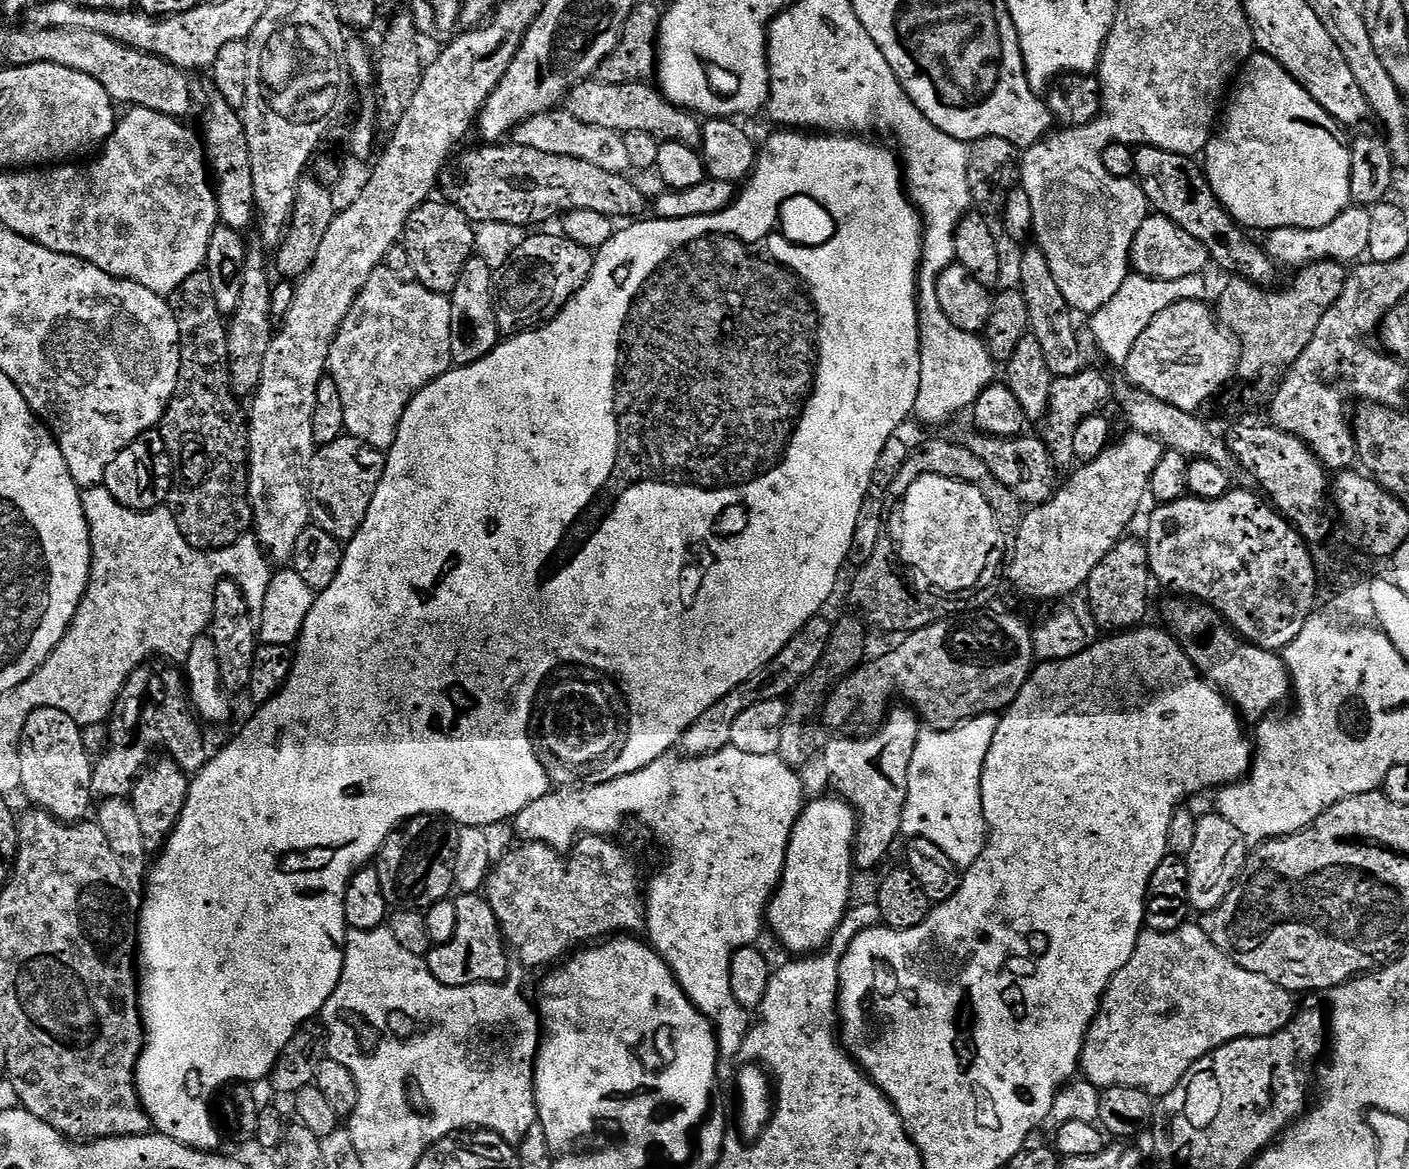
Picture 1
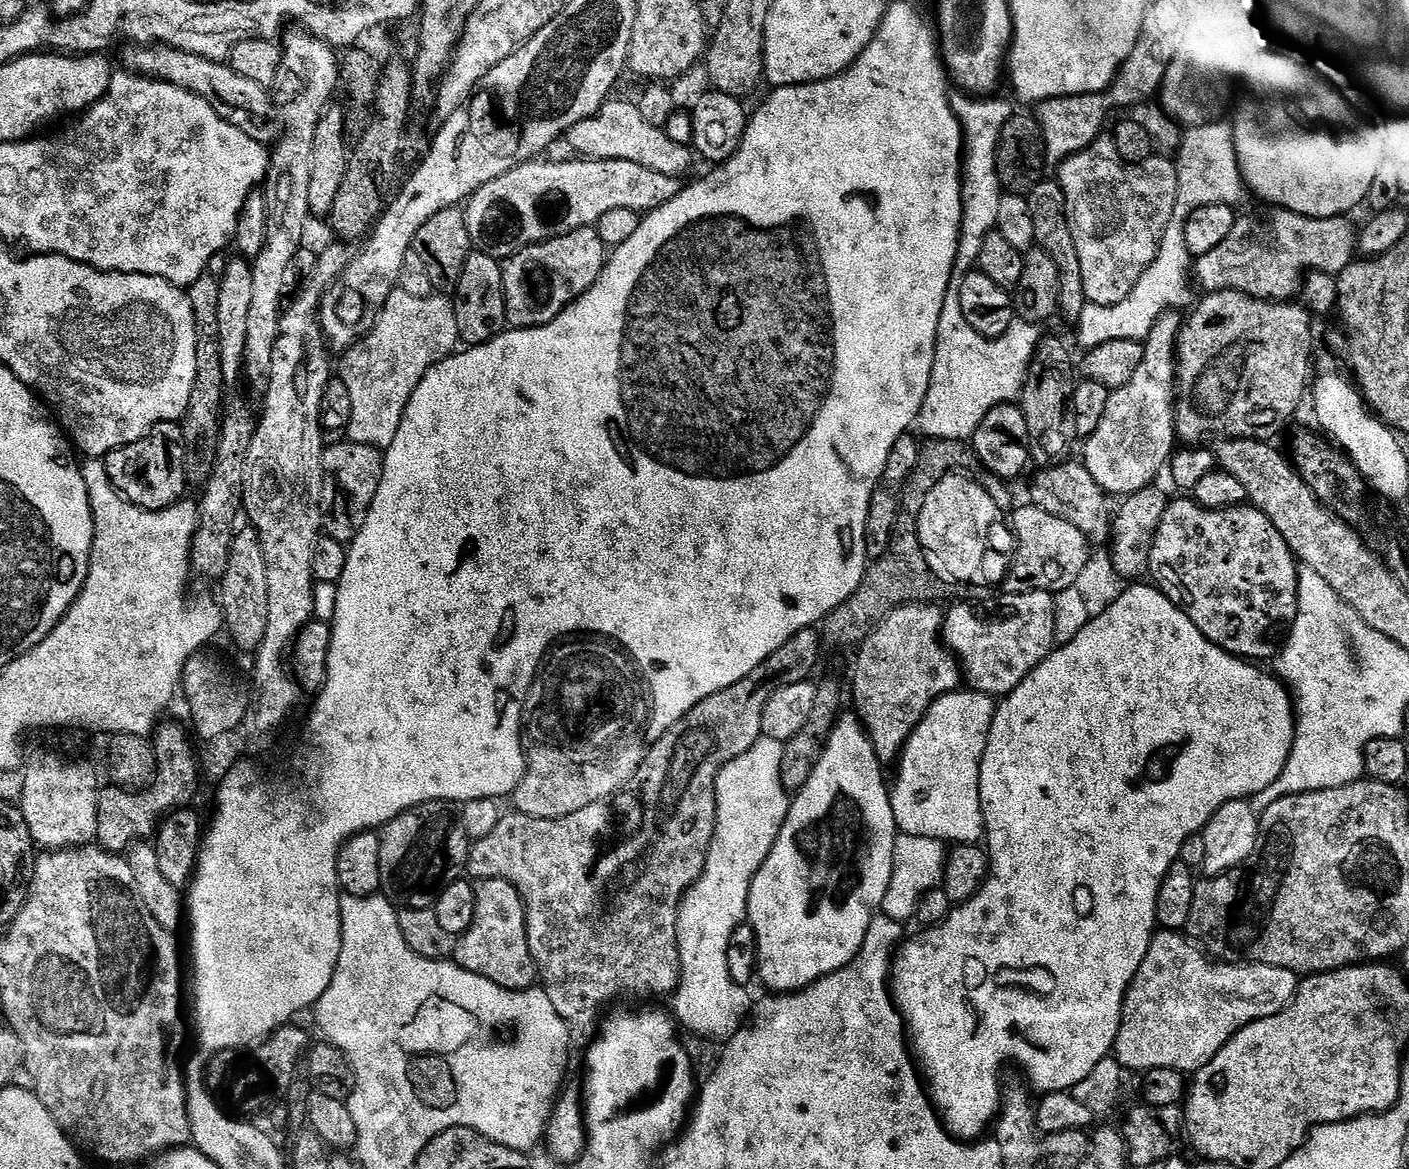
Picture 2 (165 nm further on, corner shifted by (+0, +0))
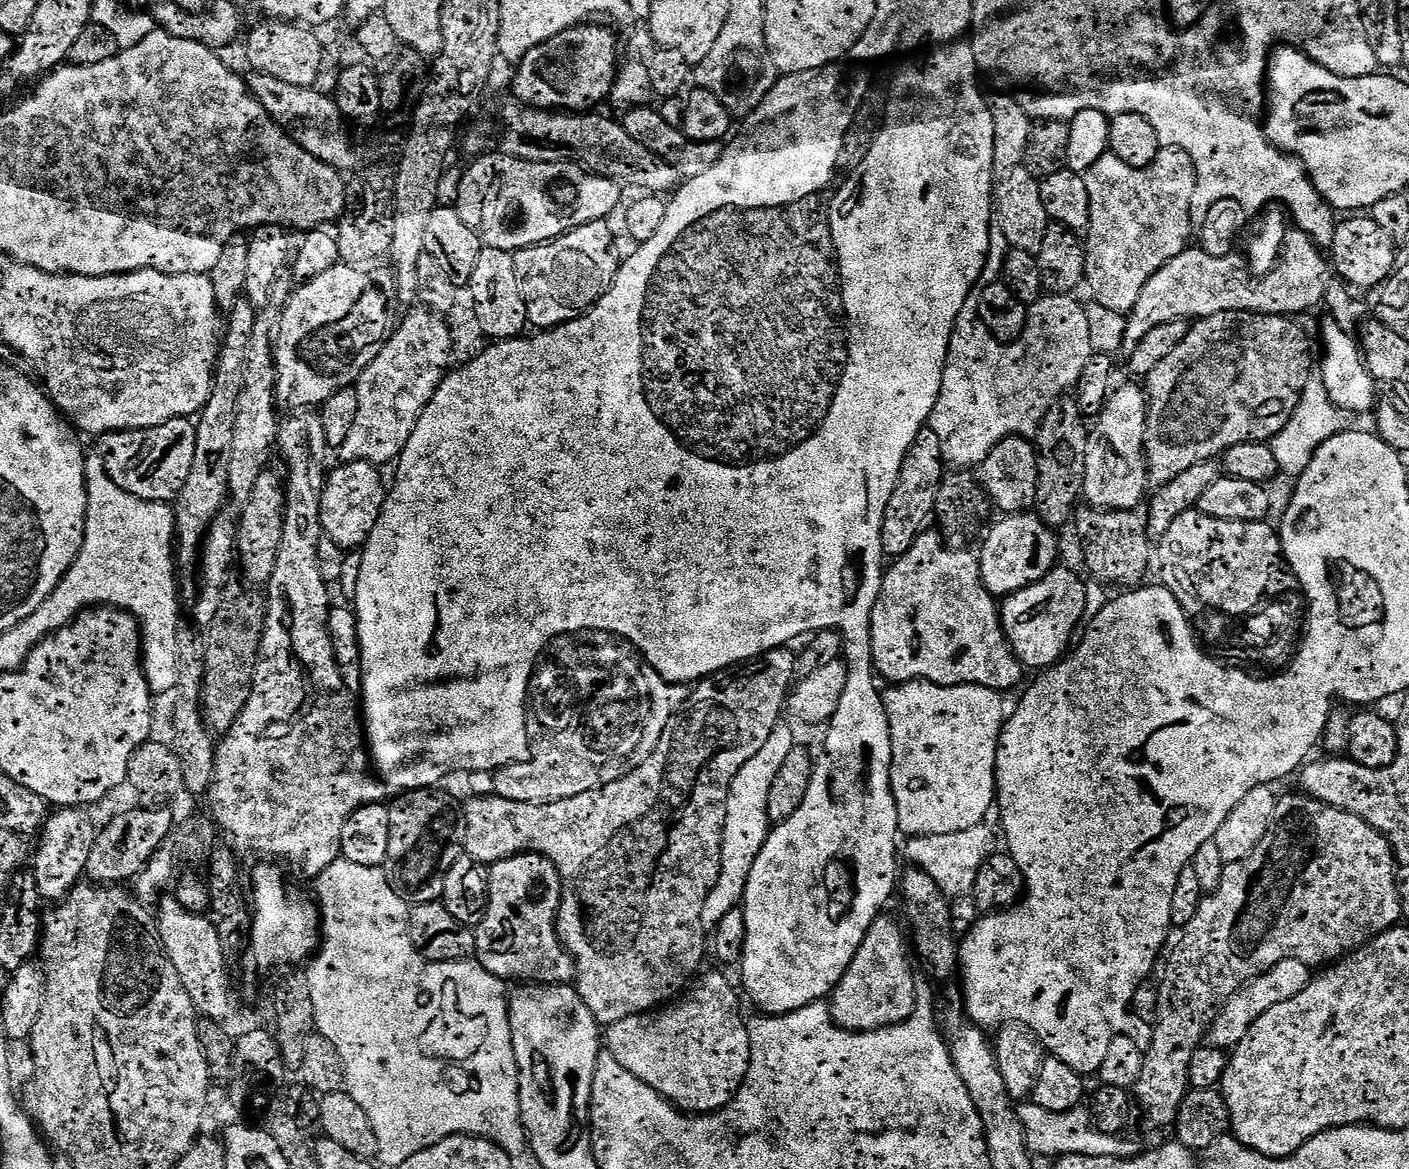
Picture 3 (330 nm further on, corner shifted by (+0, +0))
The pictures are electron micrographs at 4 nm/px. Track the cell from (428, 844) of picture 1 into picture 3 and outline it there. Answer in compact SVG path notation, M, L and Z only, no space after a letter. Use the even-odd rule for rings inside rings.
M433 786L431 788L413 788L405 791L396 801L393 799L387 805L389 810L389 849L382 865L384 872L388 875L388 881L394 891L401 894L416 892L423 884L432 880L436 867L440 864L440 855L452 836L452 811L457 811L457 801L452 799L450 794L444 792L443 787Z

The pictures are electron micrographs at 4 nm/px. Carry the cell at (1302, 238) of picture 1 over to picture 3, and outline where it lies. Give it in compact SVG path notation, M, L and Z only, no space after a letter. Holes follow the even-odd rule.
M1290 230L1283 239L1282 248L1279 252L1278 262L1272 268L1266 268L1260 272L1260 276L1268 276L1268 280L1260 280L1260 296L1256 296L1256 312L1264 312L1268 316L1291 317L1292 312L1304 312L1307 308L1318 305L1324 299L1324 292L1330 279L1330 264L1325 253L1316 249L1316 244L1304 232Z

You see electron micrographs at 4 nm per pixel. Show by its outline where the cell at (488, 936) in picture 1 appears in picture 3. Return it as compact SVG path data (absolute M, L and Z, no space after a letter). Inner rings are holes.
M522 852L491 865L488 873L488 905L484 917L475 925L475 959L486 971L505 982L531 982L533 984L567 984L575 977L576 961L564 949L556 932L558 913L561 911L560 888L562 881L556 864L536 852Z

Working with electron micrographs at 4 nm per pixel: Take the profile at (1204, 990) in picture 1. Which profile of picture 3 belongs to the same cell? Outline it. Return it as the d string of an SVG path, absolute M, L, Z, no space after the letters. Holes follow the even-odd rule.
M1283 960L1268 971L1260 973L1256 979L1249 980L1216 1013L1206 1033L1207 1043L1213 1048L1225 1050L1235 1048L1242 1042L1242 1038L1246 1036L1252 1023L1258 1018L1262 1018L1262 1014L1266 1014L1266 1010L1270 1010L1270 1006L1278 1006L1278 1002L1286 1002L1290 998L1294 998L1294 994L1302 994L1304 987L1312 981L1313 975L1313 969L1309 965L1297 960Z

